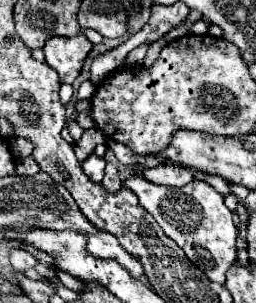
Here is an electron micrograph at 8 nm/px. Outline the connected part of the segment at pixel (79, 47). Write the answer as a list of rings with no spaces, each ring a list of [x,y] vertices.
[[[84,35],[76,37],[52,37],[44,45],[46,63],[58,71],[62,83],[72,83],[82,69],[92,43]]]

